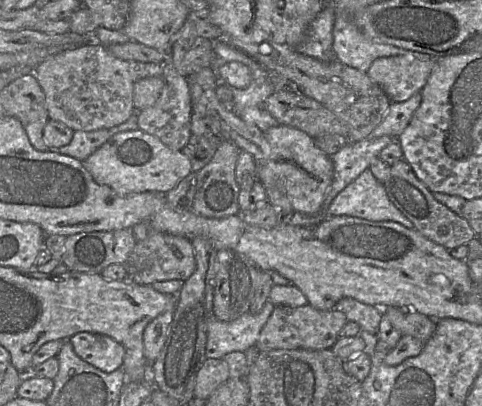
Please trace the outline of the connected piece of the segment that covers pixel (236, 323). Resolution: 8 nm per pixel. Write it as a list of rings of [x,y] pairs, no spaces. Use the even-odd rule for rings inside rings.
[[[267,299],[259,313],[247,312],[229,322],[216,319],[211,311],[207,324],[206,358],[224,359],[230,352],[246,352],[248,348],[256,345],[260,332],[274,308]]]

